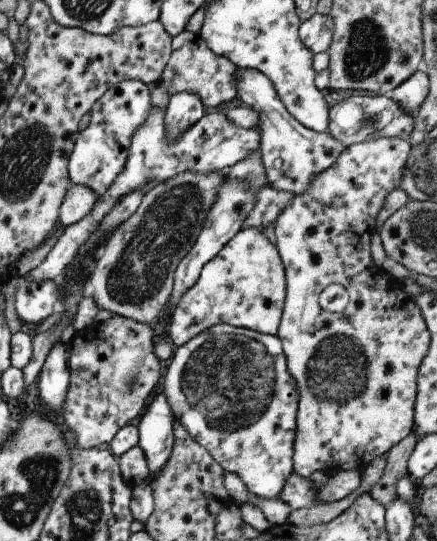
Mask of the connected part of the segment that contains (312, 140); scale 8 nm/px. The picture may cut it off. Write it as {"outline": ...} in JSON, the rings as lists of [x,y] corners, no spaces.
{"outline":[[[236,67],[235,91],[236,97],[257,113],[259,133],[259,153],[261,165],[265,170],[267,186],[299,195],[307,189],[311,179],[321,171],[329,169],[335,159],[345,151],[345,147],[333,139],[328,131],[317,132],[303,127],[286,109],[273,89],[273,84],[266,75],[257,69]]]}

